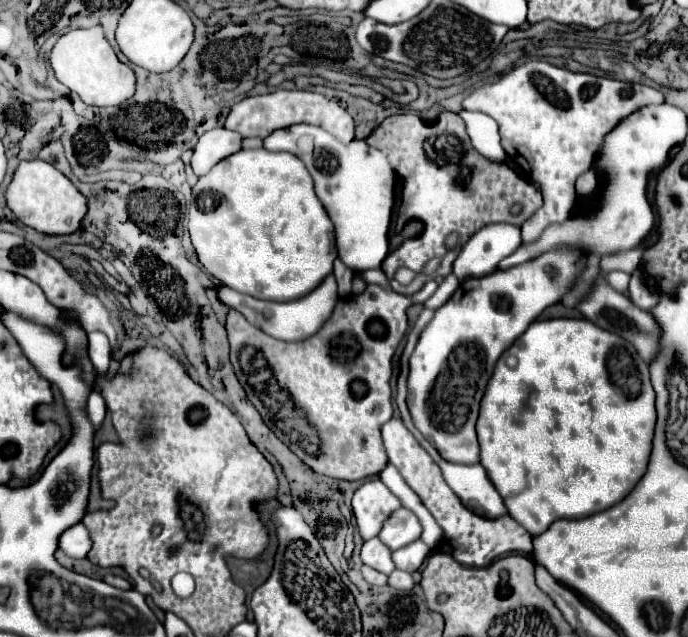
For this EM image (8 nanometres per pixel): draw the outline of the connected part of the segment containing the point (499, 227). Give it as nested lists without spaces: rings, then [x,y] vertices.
[[[489,224],[475,232],[457,256],[453,274],[463,282],[497,270],[497,264],[521,246],[521,232],[511,224]]]

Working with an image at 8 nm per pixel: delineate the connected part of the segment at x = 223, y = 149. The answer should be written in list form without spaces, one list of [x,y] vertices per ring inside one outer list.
[[[213,128],[205,132],[193,150],[193,172],[197,176],[205,176],[217,162],[241,150],[241,140],[243,136],[239,132],[227,128]]]

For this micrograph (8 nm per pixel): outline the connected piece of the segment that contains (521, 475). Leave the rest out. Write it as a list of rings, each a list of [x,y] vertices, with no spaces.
[[[585,318],[539,320],[539,322],[533,322],[527,328],[527,332],[523,336],[519,336],[515,340],[515,344],[501,354],[493,380],[489,380],[485,400],[481,400],[481,416],[477,420],[477,436],[481,440],[481,464],[489,472],[489,478],[493,480],[497,492],[501,494],[509,514],[517,522],[521,522],[531,536],[535,536],[535,534],[545,532],[545,528],[549,528],[549,524],[553,524],[553,520],[589,516],[589,512],[593,514],[593,510],[601,512],[601,510],[613,506],[613,502],[617,504],[619,500],[623,500],[647,470],[655,422],[657,422],[655,390],[649,380],[649,366],[641,360],[641,356],[637,354],[633,344],[629,344],[627,340],[623,340],[621,336],[617,336],[613,332],[607,332],[607,330],[595,326],[591,320],[585,320]]]

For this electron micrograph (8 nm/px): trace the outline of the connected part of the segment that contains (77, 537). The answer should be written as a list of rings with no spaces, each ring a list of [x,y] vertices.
[[[81,522],[71,526],[71,528],[67,528],[59,536],[59,548],[71,558],[85,558],[89,548],[91,548],[91,540],[89,540],[87,528]]]

